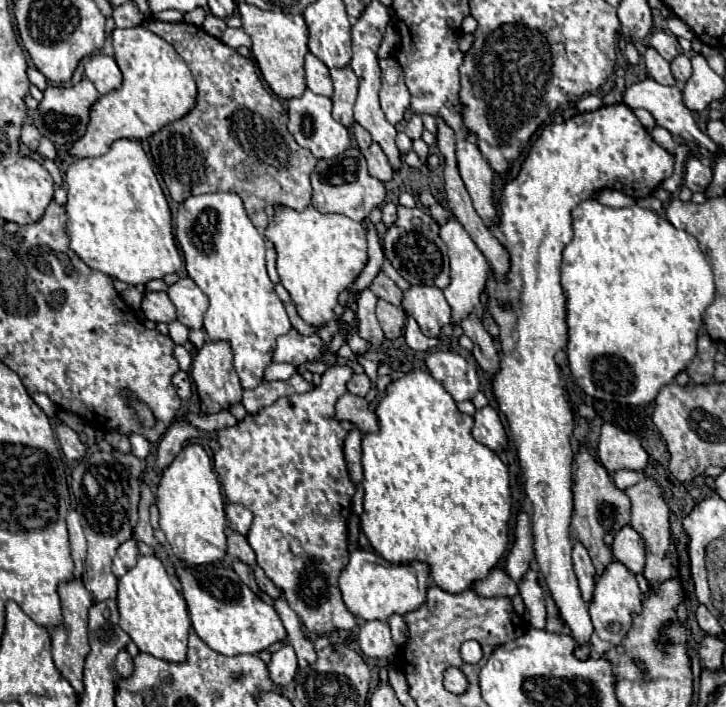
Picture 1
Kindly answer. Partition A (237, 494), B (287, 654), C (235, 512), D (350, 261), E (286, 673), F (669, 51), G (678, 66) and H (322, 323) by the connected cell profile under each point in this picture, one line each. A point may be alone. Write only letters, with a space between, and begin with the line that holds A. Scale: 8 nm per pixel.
A
B E
C
D H
F
G

